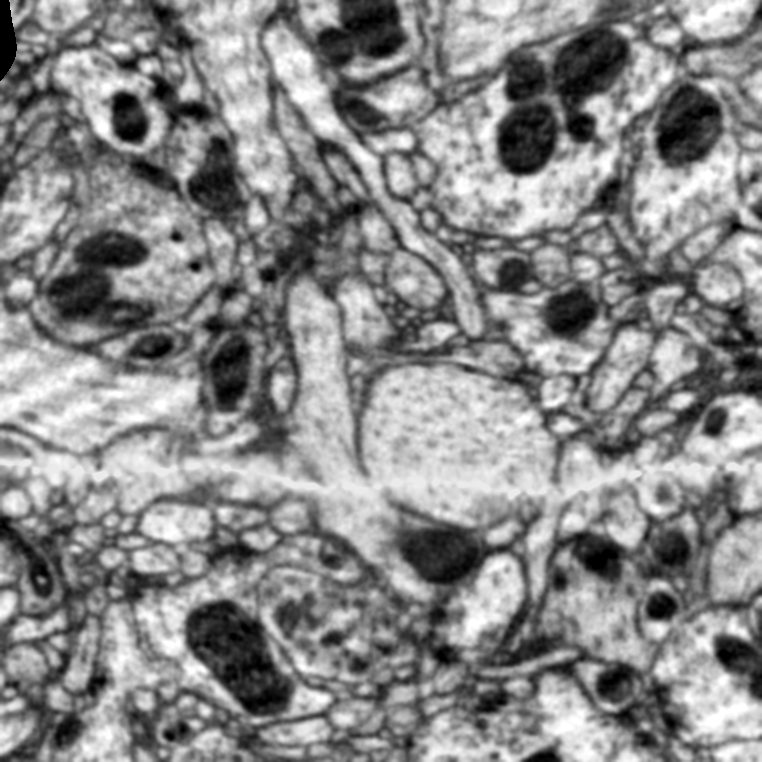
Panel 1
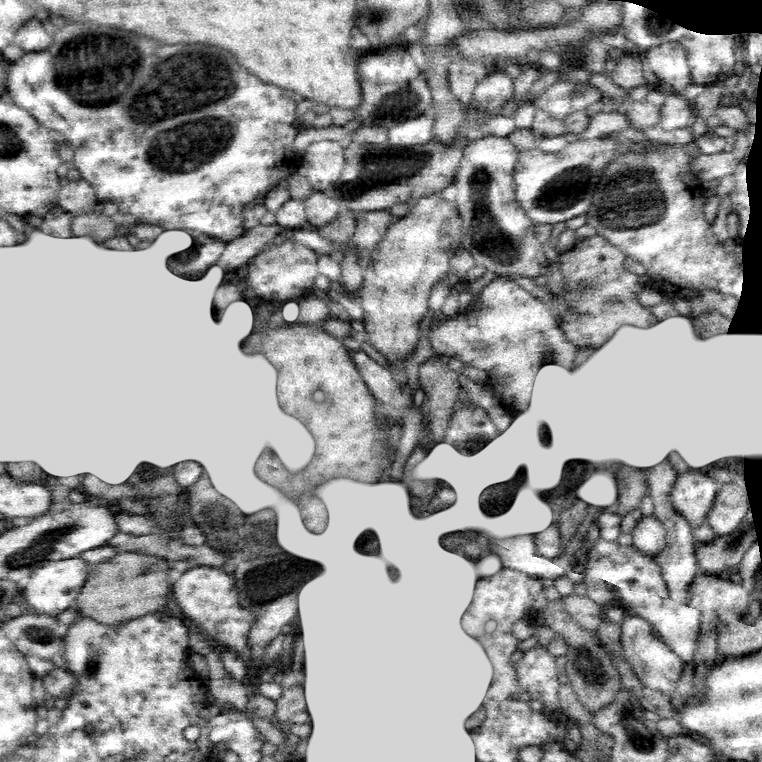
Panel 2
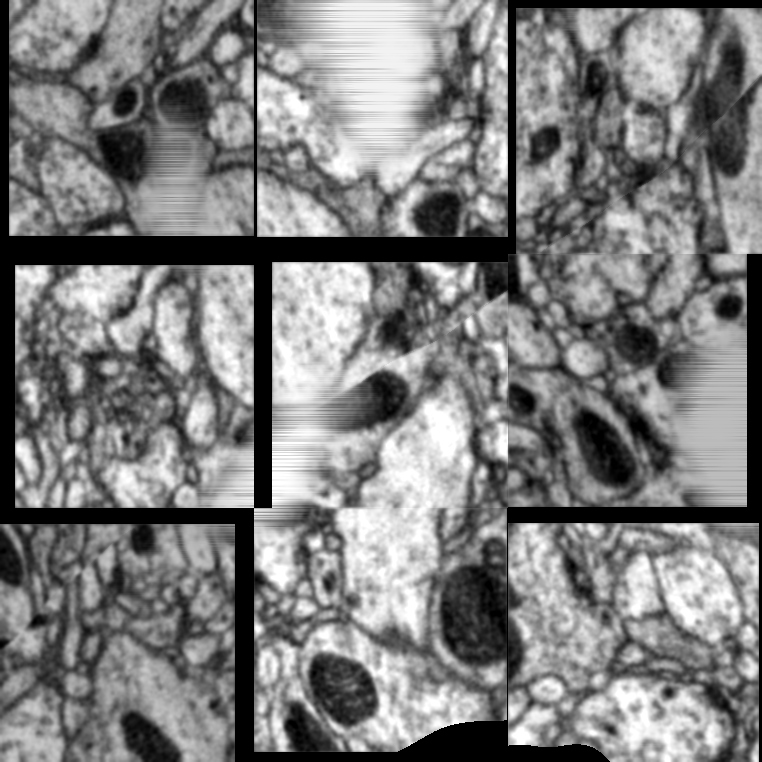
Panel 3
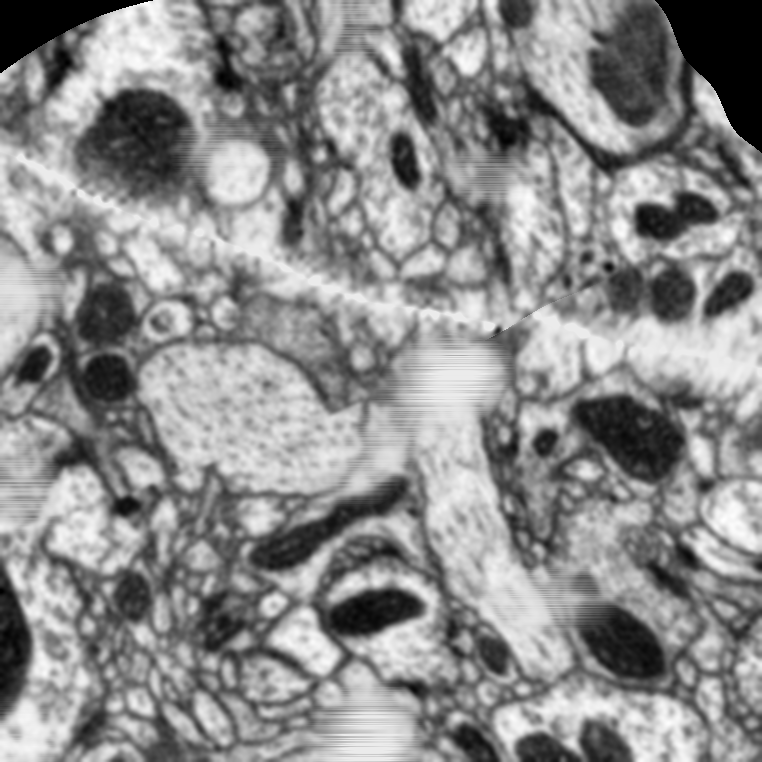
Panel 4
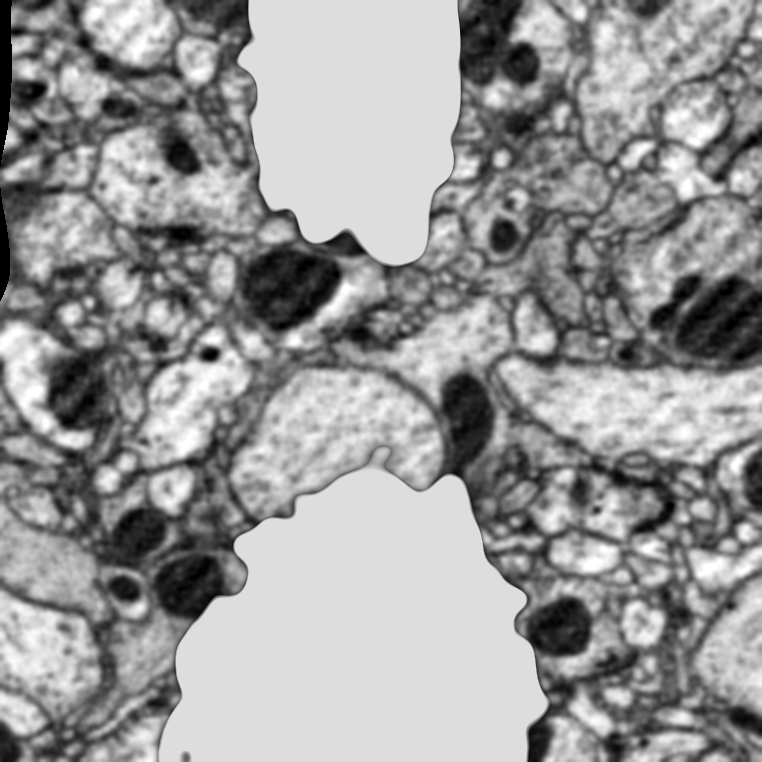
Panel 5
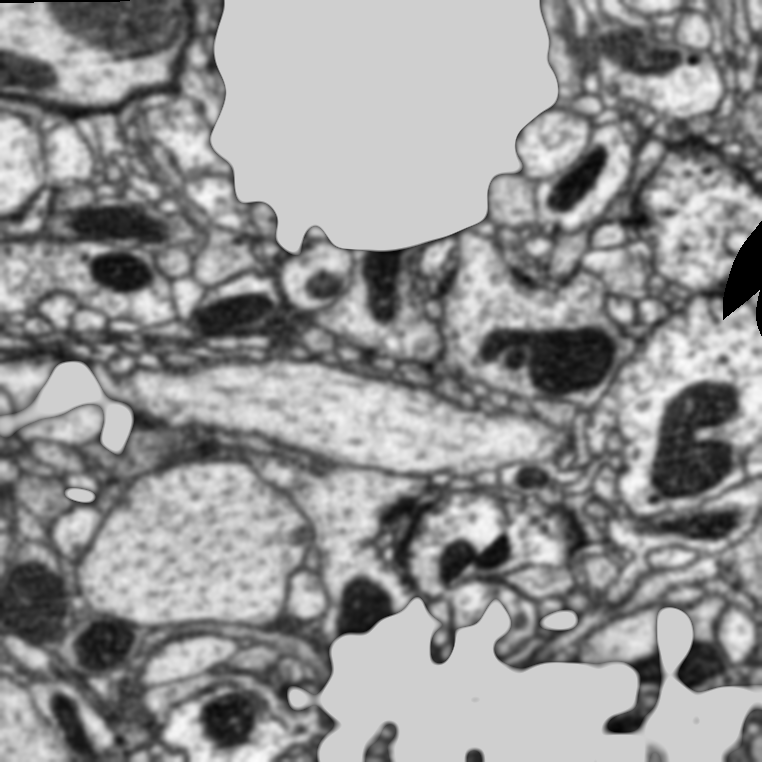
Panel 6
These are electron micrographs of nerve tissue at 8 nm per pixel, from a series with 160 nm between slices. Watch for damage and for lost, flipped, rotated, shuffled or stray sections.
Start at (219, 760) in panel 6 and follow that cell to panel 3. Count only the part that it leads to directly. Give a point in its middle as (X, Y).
(103, 285)

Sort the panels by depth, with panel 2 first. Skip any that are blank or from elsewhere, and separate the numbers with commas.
2, 1, 5, 3, 4, 6

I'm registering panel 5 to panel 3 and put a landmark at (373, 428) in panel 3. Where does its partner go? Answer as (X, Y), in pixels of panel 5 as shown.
(490, 425)

